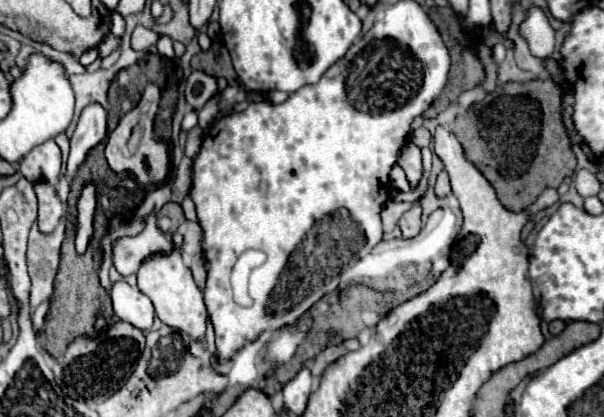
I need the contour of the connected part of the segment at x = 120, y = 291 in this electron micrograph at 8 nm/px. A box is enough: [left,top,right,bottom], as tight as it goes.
[111,281,155,331]

